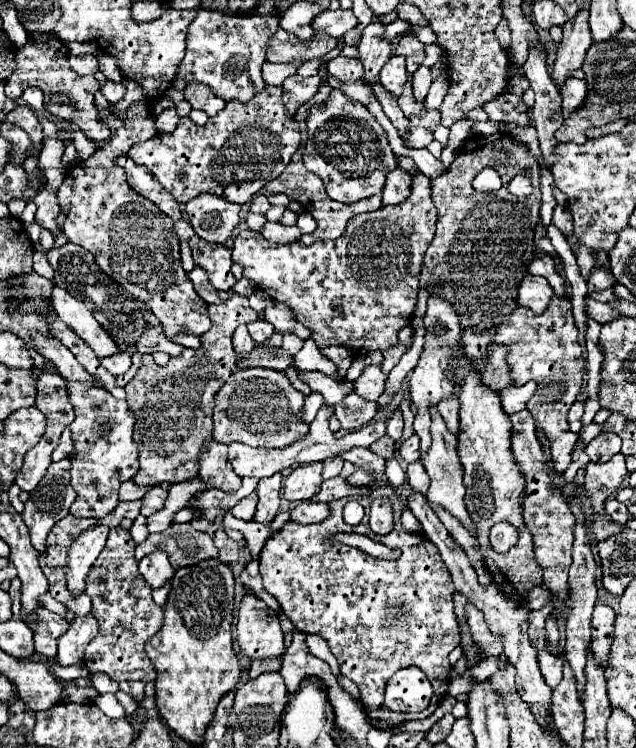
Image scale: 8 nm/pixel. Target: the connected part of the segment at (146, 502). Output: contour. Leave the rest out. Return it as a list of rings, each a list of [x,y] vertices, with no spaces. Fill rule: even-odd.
[[[162,487],[150,489],[146,493],[146,497],[142,499],[142,515],[146,515],[146,517],[154,515],[156,511],[160,511],[164,507],[164,501],[166,499],[168,499],[168,491],[164,491]]]

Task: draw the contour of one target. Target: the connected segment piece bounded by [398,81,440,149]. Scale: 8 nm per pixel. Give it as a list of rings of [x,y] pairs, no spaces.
[[[410,81],[404,85],[402,95],[398,97],[398,105],[400,105],[402,113],[410,119],[408,133],[402,137],[404,145],[412,147],[412,149],[428,147],[434,141],[434,129],[440,123],[440,111],[424,109],[424,105],[414,99]]]

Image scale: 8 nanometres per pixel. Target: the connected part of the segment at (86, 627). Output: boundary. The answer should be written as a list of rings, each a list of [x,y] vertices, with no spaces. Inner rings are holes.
[[[92,613],[86,617],[76,617],[76,621],[70,623],[70,629],[58,641],[56,661],[64,667],[82,665],[84,649],[96,635],[98,635],[98,623],[92,617]]]

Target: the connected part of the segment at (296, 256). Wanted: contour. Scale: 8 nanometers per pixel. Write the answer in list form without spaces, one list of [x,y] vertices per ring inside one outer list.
[[[398,157],[398,163],[412,173],[412,193],[408,201],[404,201],[404,205],[388,205],[352,217],[344,235],[334,241],[314,241],[312,245],[300,241],[270,243],[260,235],[260,231],[252,229],[240,231],[234,239],[232,261],[244,267],[244,277],[252,279],[258,289],[266,291],[272,299],[288,305],[294,317],[304,327],[312,329],[312,339],[318,347],[346,345],[354,355],[384,351],[398,343],[398,331],[406,327],[414,315],[424,255],[436,231],[436,207],[430,197],[428,177],[418,171],[410,157]]]

